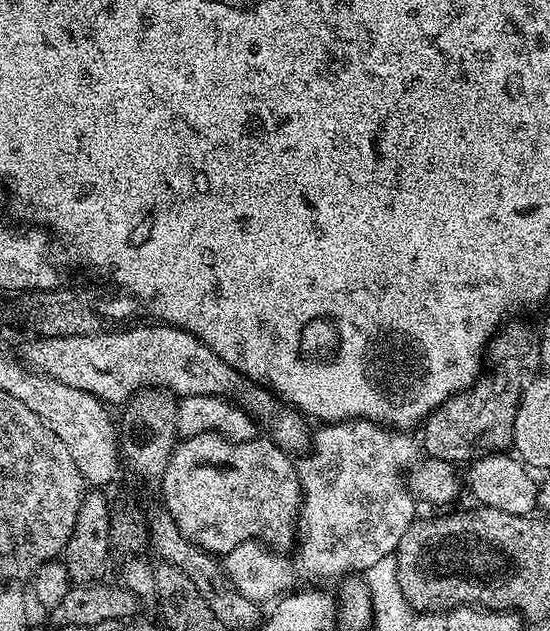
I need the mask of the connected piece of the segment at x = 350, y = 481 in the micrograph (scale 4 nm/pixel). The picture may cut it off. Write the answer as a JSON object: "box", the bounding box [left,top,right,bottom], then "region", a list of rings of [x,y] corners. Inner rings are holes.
{"box":[222,419,419,605],"region":[[[347,419],[345,422],[322,424],[317,429],[312,434],[309,450],[296,462],[303,496],[296,519],[295,563],[283,556],[286,554],[254,539],[237,545],[222,556],[223,571],[231,579],[237,593],[258,605],[270,604],[288,594],[296,586],[295,578],[338,580],[350,573],[365,572],[383,557],[394,556],[405,530],[416,518],[417,501],[408,489],[405,476],[408,467],[419,457],[416,438],[414,441],[409,436],[411,434],[404,430],[384,427],[368,419]]]}

